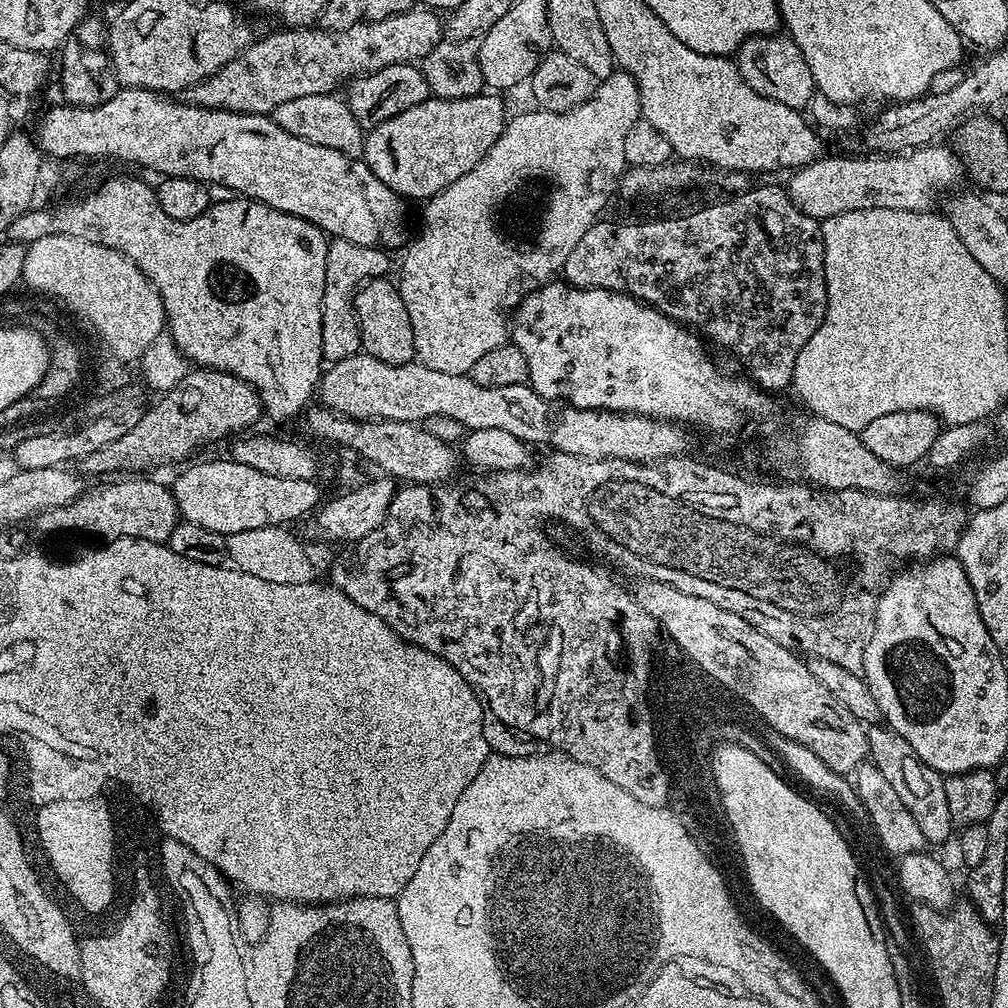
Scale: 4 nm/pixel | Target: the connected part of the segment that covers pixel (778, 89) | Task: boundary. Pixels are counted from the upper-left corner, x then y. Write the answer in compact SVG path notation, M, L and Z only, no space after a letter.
M787 34L751 36L749 40L741 42L740 48L734 54L734 59L746 86L762 94L762 98L774 98L774 102L782 102L782 106L804 110L811 105L813 97L817 95L810 66L802 50L798 50L792 37Z

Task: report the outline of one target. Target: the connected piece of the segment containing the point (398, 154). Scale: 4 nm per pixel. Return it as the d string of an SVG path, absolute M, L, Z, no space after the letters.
M499 95L463 96L457 100L429 98L418 106L410 106L410 110L402 110L402 114L394 114L394 118L386 118L386 122L367 129L362 159L379 180L386 182L386 186L403 196L405 201L427 202L446 190L446 186L458 182L462 174L470 174L470 170L474 170L474 166L486 158L494 142L498 142L506 123L506 115L503 102L496 96Z

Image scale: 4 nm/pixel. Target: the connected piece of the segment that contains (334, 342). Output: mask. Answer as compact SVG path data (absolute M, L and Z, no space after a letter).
M329 239L326 250L326 286L322 290L322 354L325 361L345 360L361 351L356 293L368 281L389 275L388 256L389 253L381 247L371 248L345 240Z

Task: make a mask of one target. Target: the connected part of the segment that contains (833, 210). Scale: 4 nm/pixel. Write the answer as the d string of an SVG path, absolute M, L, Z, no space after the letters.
M937 142L927 148L913 148L903 154L859 154L828 156L795 169L786 183L788 197L818 221L846 214L850 210L890 208L911 212L932 212L940 192L952 188L962 176L962 161L955 151Z

